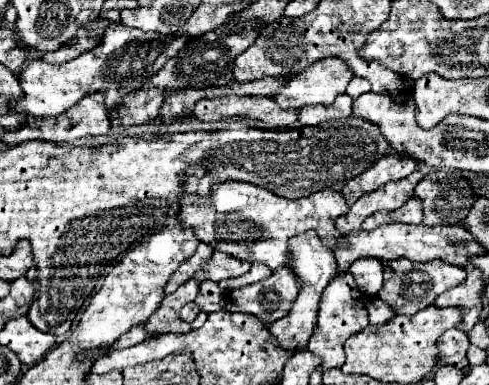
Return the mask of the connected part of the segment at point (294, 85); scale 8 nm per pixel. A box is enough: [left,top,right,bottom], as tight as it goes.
[273,57,353,109]

